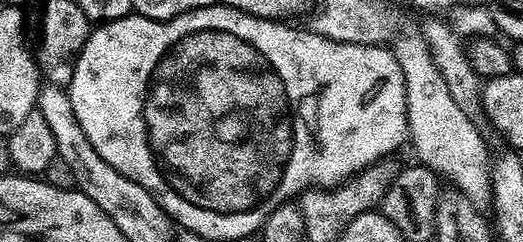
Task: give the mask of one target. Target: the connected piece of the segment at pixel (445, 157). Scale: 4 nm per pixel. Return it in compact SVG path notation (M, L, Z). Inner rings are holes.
M400 37L394 43L393 53L403 73L403 85L407 88L409 142L419 153L418 161L434 170L436 175L447 177L456 186L452 187L475 206L486 207L491 201L492 167L489 158L487 162L487 146L478 128L455 103L422 37Z

